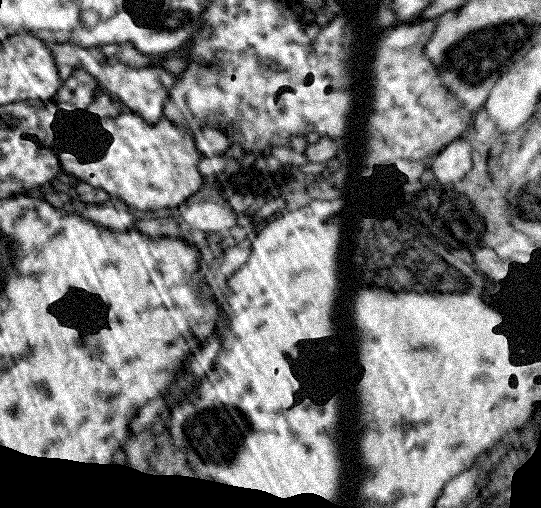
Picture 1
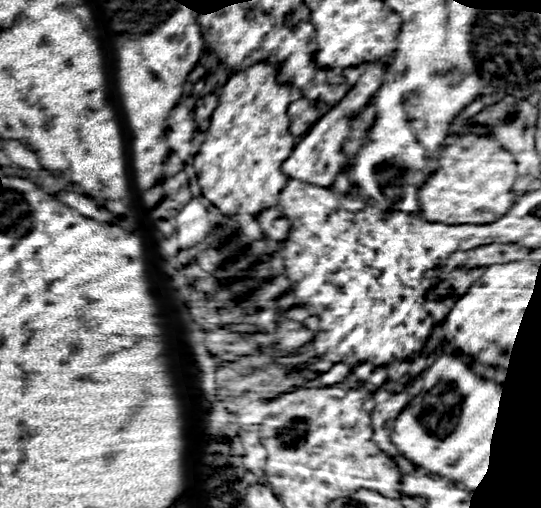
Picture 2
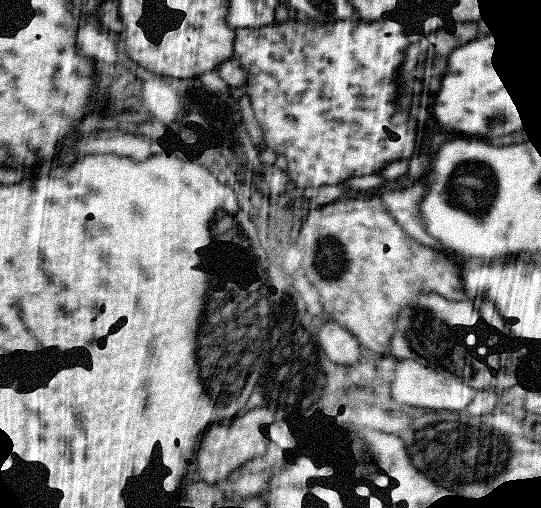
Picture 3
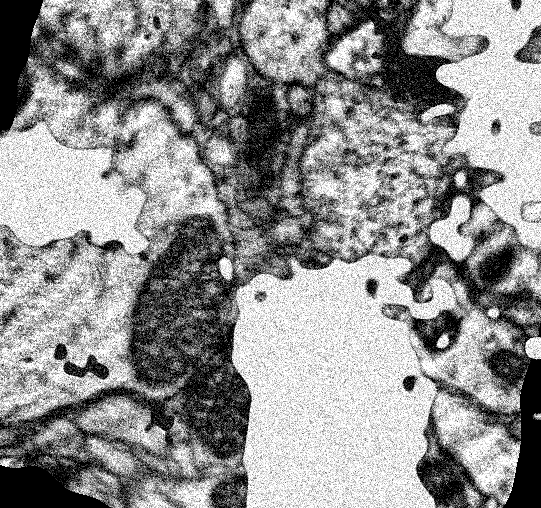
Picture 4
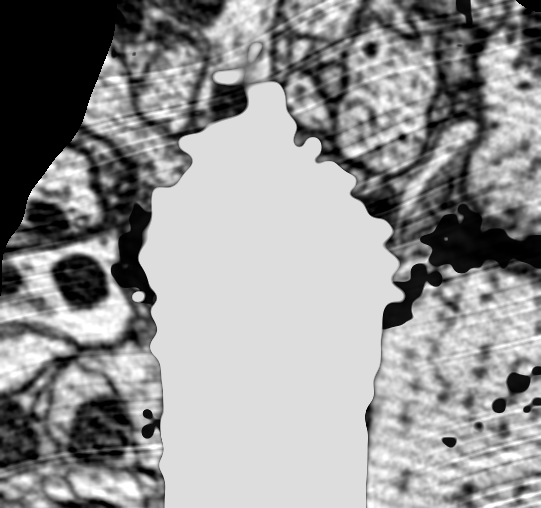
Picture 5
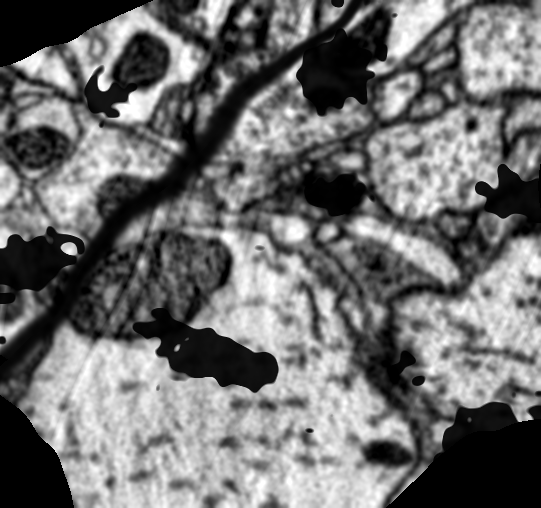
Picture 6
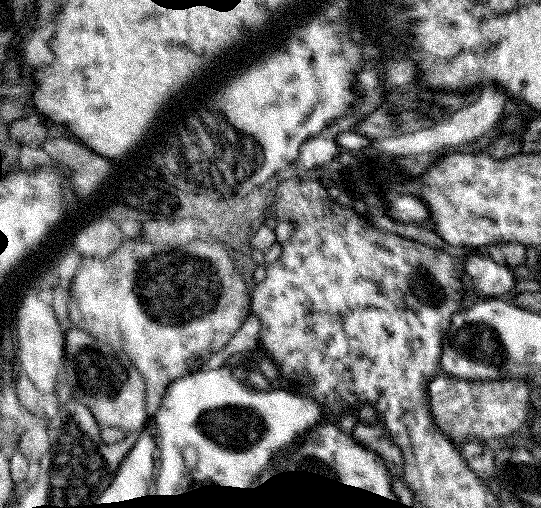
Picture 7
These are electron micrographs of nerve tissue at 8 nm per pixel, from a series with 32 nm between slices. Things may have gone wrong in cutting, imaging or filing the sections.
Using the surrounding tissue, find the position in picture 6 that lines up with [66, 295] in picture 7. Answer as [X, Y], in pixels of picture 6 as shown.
[36, 199]

